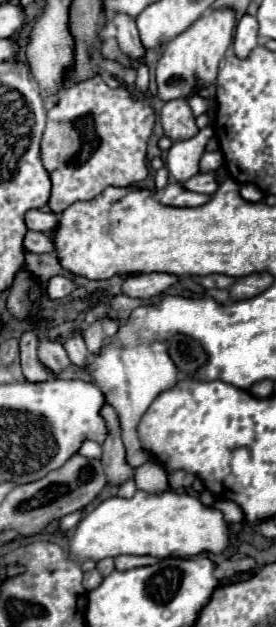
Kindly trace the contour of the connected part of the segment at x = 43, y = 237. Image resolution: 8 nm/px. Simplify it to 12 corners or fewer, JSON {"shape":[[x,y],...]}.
{"shape":[[28,232],[24,248],[28,252],[54,252],[52,236]]}

